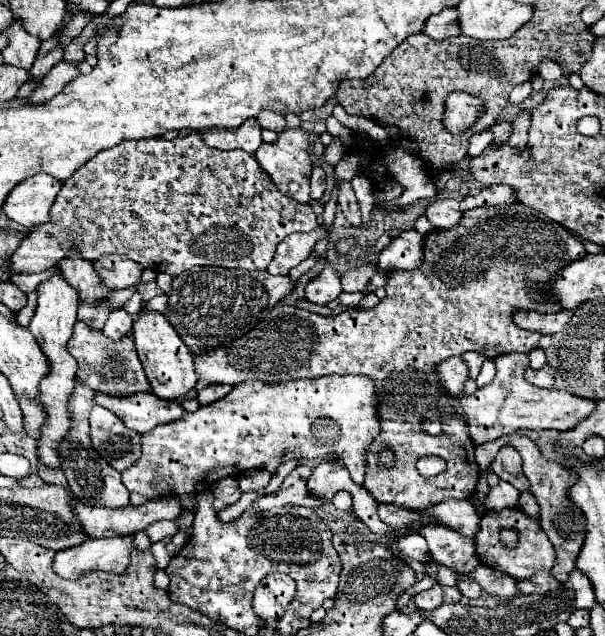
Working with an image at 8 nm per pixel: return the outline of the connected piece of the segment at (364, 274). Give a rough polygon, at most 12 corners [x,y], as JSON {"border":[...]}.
{"border":[[367,262],[341,276],[345,292],[365,290],[379,266]]}

